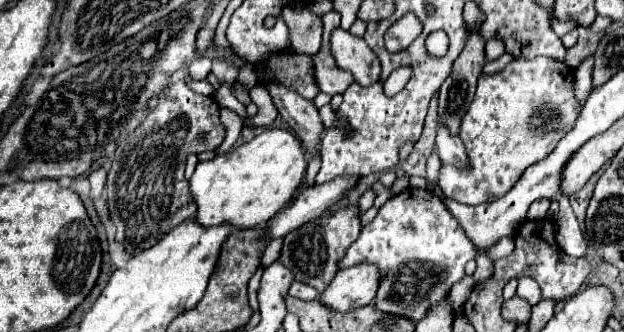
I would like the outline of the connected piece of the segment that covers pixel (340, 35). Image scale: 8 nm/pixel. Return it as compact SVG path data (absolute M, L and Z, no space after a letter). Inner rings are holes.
M336 28L332 32L332 54L338 66L352 72L354 80L360 86L368 86L380 80L378 58L362 38L356 38L350 32Z

